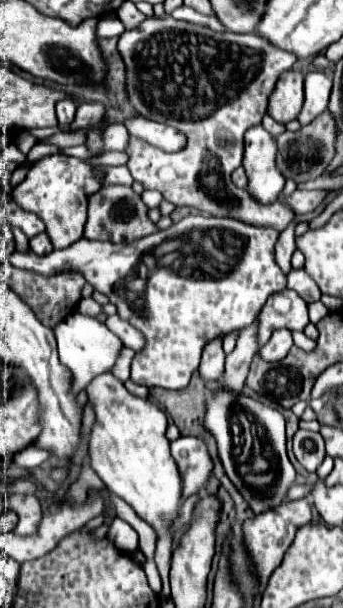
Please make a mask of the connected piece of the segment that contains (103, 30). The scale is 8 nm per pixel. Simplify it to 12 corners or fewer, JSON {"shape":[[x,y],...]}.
{"shape":[[104,16],[96,26],[98,38],[114,38],[124,32],[118,18]]}

